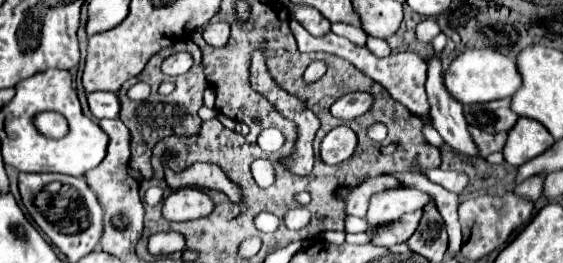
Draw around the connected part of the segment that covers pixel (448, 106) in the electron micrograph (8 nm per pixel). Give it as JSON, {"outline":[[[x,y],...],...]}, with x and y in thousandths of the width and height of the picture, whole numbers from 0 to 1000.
{"outline":[[[767,205],[757,221],[760,243],[760,304],[757,350],[764,380],[764,449],[778,510],[796,540],[806,570],[849,593],[849,570],[831,502],[831,471],[824,449],[824,395],[817,395],[789,327],[789,259],[782,213]]]}

